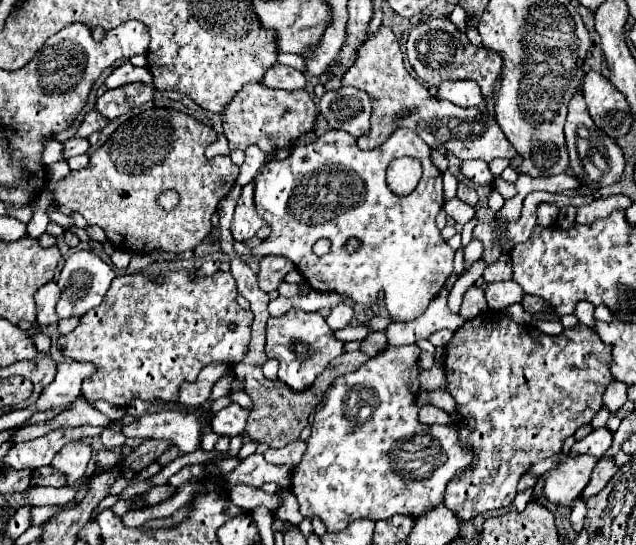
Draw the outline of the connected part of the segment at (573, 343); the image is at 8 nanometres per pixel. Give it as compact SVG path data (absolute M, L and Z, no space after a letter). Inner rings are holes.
M484 312L474 320L464 322L444 348L444 376L446 388L456 400L460 422L450 422L458 430L462 444L470 446L472 464L458 472L448 482L444 492L444 506L450 508L458 520L472 520L476 514L510 506L516 496L516 484L532 464L560 454L562 442L580 426L590 424L594 414L604 406L604 392L614 382L610 372L612 346L604 344L596 332L584 324L566 328L558 336L548 336L528 324L514 322L506 312ZM462 410L480 410L480 424L462 414Z

